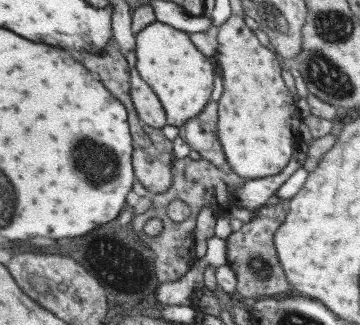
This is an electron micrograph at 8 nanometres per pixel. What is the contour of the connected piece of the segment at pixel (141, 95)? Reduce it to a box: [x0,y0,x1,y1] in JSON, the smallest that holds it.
[129,67,167,129]

